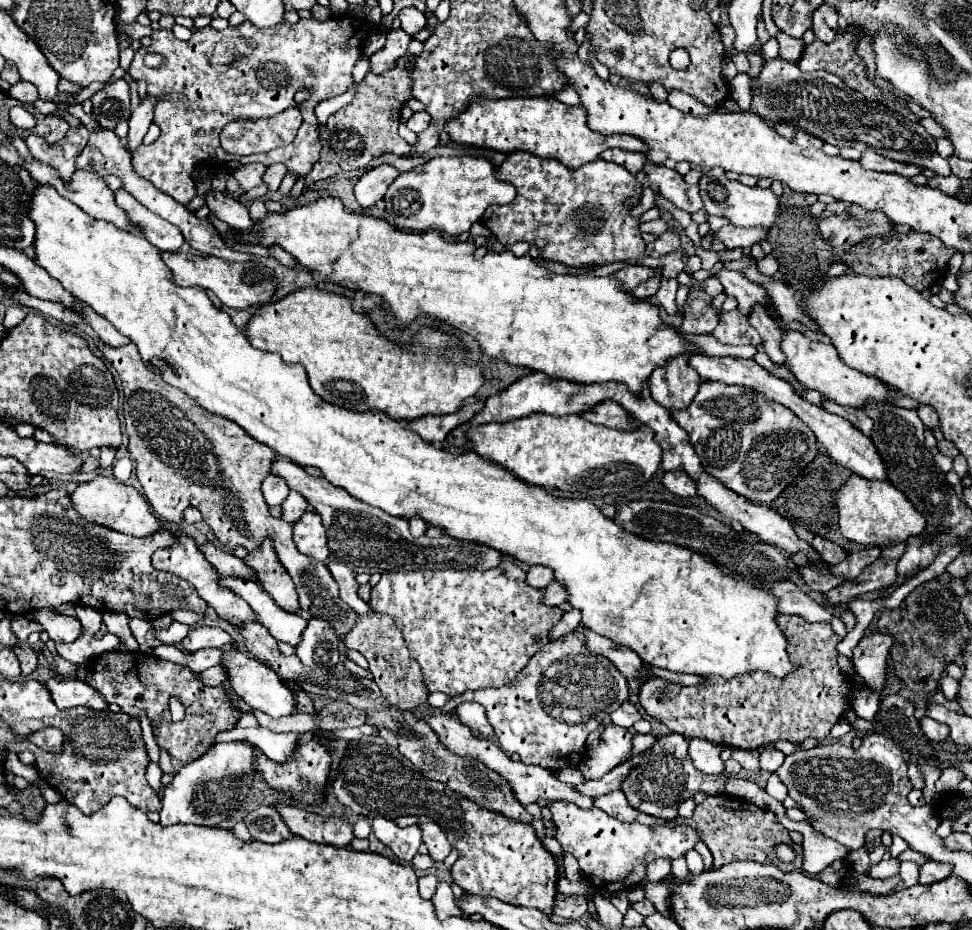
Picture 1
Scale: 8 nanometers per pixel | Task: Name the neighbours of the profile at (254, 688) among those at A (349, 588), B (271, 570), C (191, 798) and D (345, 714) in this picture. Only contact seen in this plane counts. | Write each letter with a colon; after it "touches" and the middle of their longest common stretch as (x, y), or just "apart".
A: apart
B: apart
C: apart
D: touches (273, 716)

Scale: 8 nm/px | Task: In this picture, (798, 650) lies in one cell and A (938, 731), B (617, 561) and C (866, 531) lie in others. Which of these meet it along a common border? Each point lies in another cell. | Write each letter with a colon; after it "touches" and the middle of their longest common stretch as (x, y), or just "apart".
A: apart
B: touches (764, 670)
C: apart

